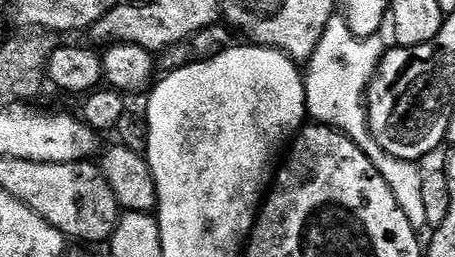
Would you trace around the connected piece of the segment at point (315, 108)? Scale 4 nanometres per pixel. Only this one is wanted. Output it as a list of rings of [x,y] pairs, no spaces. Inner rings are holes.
[[[334,16],[326,24],[322,32],[322,40],[318,40],[318,48],[314,48],[314,54],[306,63],[304,74],[304,91],[306,92],[306,104],[308,105],[308,118],[313,123],[322,126],[332,126],[338,132],[342,132],[378,168],[382,180],[390,184],[390,192],[394,192],[394,200],[398,200],[398,208],[406,212],[406,220],[418,232],[428,226],[426,220],[426,207],[422,201],[422,180],[424,174],[421,167],[414,162],[398,160],[398,156],[390,156],[386,148],[382,148],[374,140],[374,136],[368,130],[368,112],[366,109],[366,95],[368,85],[381,58],[384,57],[386,43],[383,37],[373,36],[360,38],[348,27],[348,19],[343,16]]]

